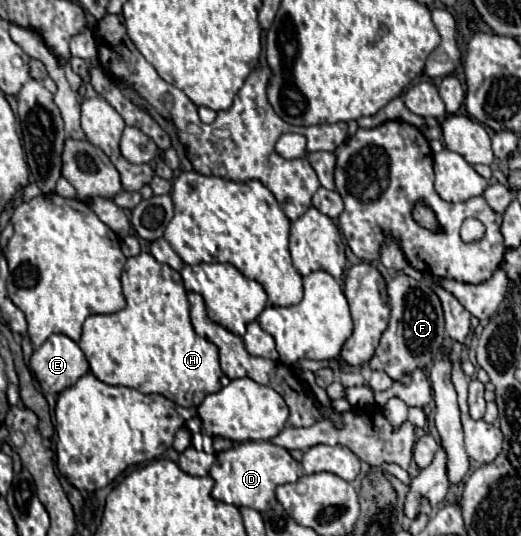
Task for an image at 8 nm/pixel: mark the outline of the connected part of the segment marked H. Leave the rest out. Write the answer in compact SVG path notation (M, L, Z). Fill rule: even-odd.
M139 253L137 257L127 259L121 281L127 305L113 315L91 315L83 325L79 347L85 353L87 361L91 361L91 373L107 385L131 387L145 395L159 393L181 407L201 405L207 395L221 389L223 371L219 367L219 349L211 341L197 337L191 327L187 291L181 285L183 279L179 271L171 269L169 265L157 263L149 253Z

